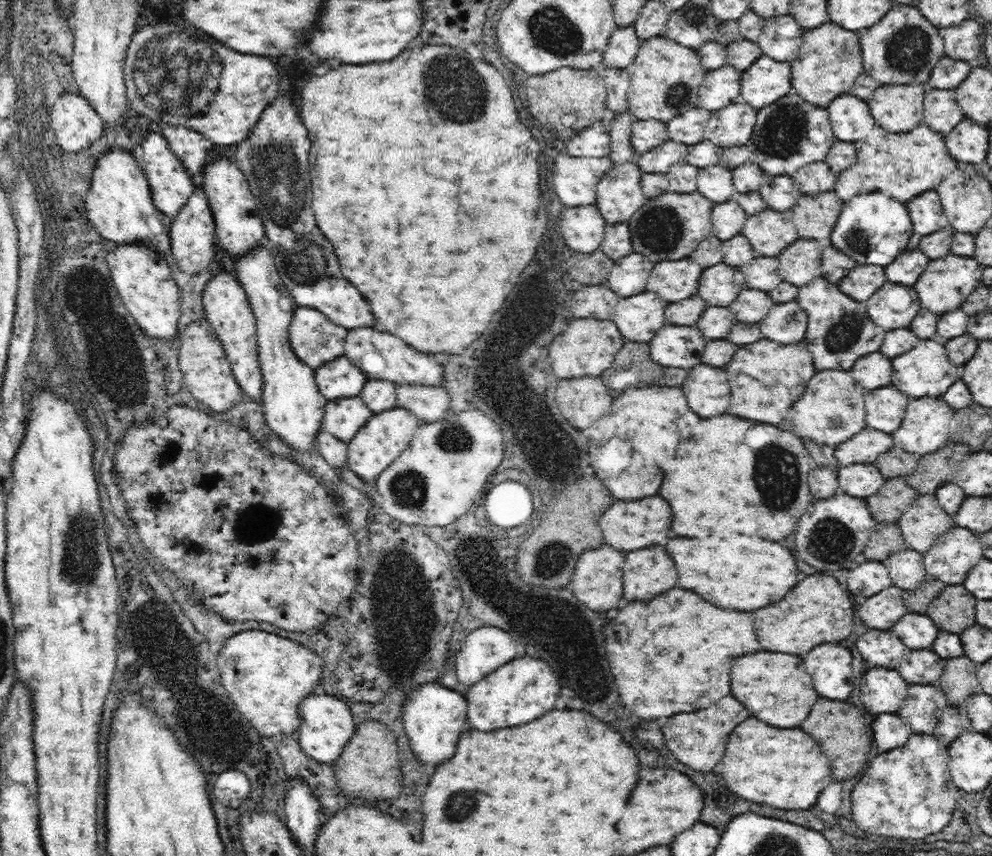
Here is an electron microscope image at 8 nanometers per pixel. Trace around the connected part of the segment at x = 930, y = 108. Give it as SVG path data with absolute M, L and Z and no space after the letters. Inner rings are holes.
M927 89L923 101L923 110L923 122L944 136L954 130L965 117L956 101L954 89Z

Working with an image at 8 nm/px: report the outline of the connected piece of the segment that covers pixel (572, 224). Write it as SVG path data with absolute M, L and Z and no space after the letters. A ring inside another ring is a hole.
M595 205L566 207L562 212L565 243L576 252L594 252L605 237L605 218Z

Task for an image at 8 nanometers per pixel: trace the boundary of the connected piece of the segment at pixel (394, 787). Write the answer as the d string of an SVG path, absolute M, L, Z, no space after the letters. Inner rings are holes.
M370 720L356 725L353 737L335 760L335 779L345 796L359 797L363 802L396 798L403 789L403 767L396 737L382 721Z

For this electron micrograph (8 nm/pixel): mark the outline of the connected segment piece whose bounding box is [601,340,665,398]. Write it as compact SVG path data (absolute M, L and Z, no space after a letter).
M625 341L612 366L602 371L602 380L614 398L620 396L628 384L663 380L662 368L665 367L652 360L649 349L648 342Z

